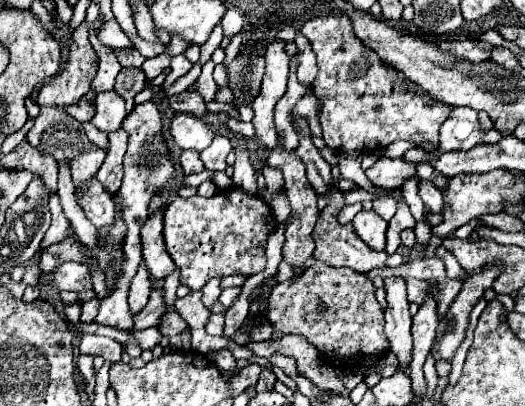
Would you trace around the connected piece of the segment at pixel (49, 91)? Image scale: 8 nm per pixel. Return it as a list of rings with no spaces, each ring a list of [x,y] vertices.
[[[81,23],[73,31],[73,43],[69,47],[69,61],[65,69],[55,75],[49,83],[39,89],[37,105],[39,107],[65,107],[75,105],[89,89],[97,73],[97,55],[87,37],[89,25]]]

